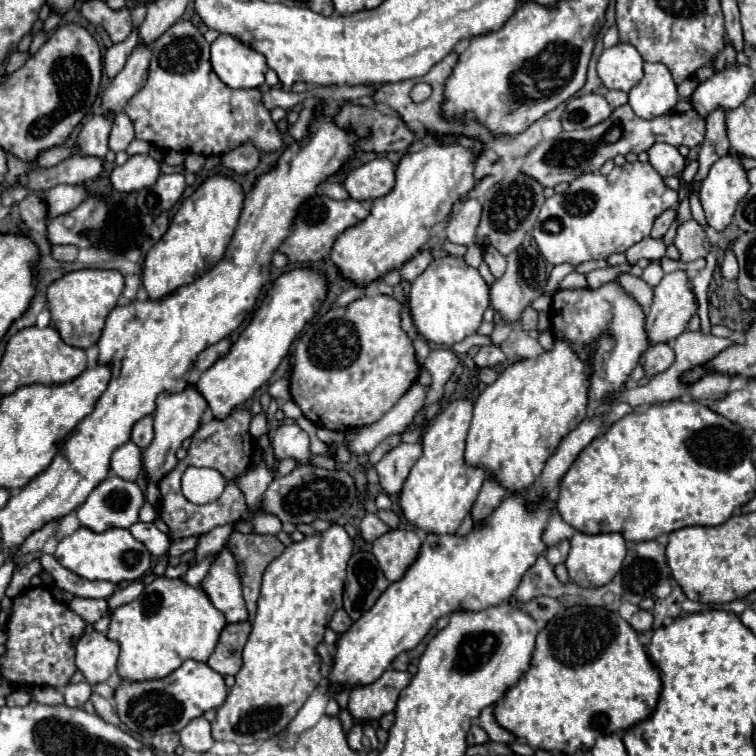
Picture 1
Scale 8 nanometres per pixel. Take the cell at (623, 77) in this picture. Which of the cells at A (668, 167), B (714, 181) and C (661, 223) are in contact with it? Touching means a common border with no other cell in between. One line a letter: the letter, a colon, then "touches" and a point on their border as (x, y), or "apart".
A: apart
B: apart
C: apart

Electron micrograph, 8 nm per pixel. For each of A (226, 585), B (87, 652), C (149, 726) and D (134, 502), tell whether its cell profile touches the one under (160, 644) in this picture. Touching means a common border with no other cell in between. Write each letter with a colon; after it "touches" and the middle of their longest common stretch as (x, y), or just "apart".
A: touches (213, 603)
B: touches (119, 650)
C: touches (165, 675)
D: apart

